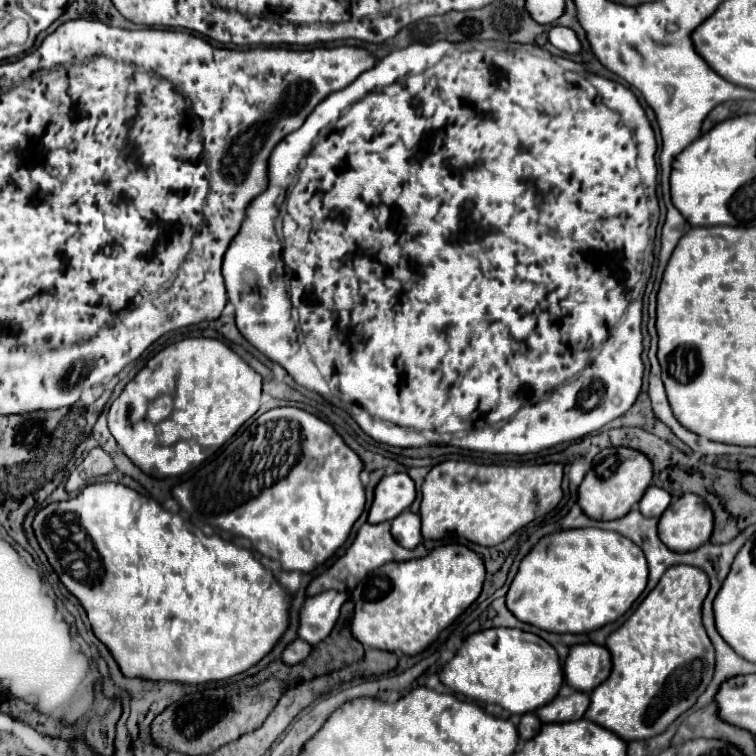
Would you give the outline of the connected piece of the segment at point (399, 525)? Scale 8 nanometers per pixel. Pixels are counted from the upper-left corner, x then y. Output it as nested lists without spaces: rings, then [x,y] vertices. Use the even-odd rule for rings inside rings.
[[[402,512],[396,516],[396,520],[392,520],[392,536],[404,548],[416,548],[416,544],[422,540],[420,516],[412,512]]]

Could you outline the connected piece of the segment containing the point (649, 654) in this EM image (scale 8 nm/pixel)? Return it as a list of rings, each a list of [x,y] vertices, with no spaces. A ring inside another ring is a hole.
[[[672,566],[660,578],[660,584],[640,602],[634,614],[606,638],[606,648],[612,652],[612,672],[604,684],[592,690],[586,720],[614,732],[624,742],[648,740],[662,734],[696,698],[706,690],[714,674],[714,646],[702,626],[702,602],[708,594],[708,576],[694,566]]]

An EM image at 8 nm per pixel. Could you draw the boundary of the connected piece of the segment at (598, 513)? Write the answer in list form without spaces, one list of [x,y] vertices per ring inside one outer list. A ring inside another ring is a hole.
[[[606,448],[596,460],[596,466],[588,470],[578,488],[578,504],[584,514],[594,520],[616,520],[628,514],[632,506],[640,502],[652,480],[650,460],[632,448]]]

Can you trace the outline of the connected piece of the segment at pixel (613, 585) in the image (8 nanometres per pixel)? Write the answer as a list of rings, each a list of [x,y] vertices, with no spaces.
[[[572,528],[544,536],[520,562],[506,594],[508,610],[522,622],[558,634],[582,634],[618,620],[648,582],[640,546],[618,532]]]

